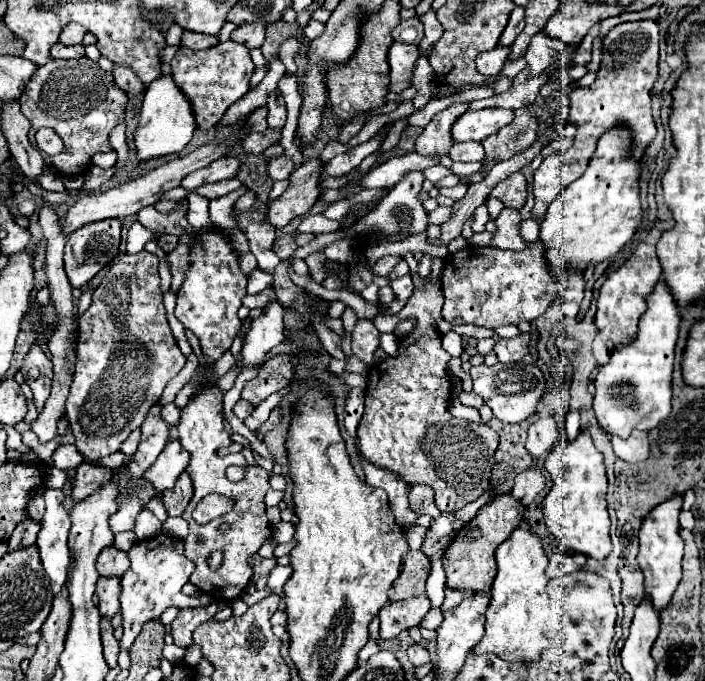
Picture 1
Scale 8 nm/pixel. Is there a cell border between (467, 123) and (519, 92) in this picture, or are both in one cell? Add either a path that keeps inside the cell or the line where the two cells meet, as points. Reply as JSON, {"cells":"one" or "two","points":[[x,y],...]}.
{"cells":"two","points":[[469,109],[476,111],[494,107],[510,109],[514,111]]}

